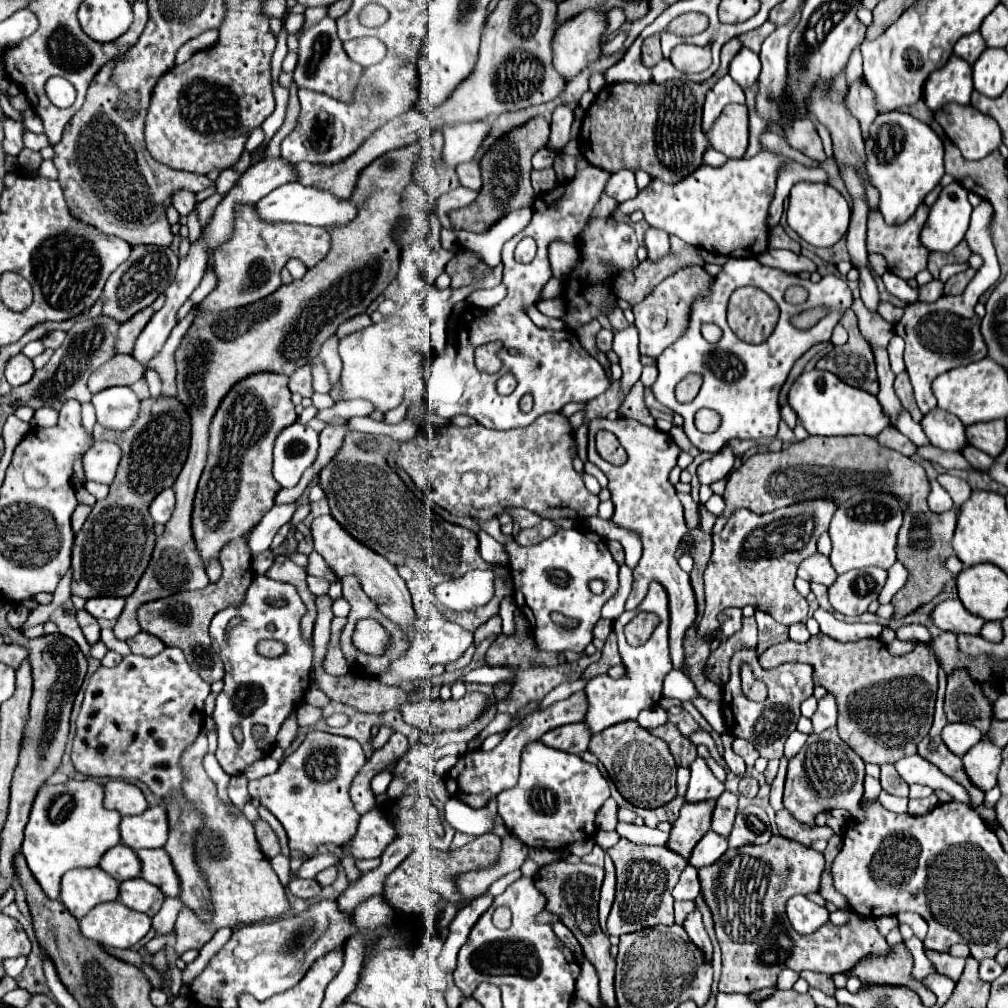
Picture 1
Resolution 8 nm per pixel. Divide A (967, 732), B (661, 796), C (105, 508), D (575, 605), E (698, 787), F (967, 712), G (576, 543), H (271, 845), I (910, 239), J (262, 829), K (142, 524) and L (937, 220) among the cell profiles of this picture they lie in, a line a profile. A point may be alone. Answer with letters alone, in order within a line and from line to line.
A
B
C K
D G
E
F
H J
I
L

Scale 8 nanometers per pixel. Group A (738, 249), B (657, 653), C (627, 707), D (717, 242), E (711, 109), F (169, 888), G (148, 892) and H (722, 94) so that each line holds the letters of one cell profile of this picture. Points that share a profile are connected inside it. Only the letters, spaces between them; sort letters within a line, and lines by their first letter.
A D
B C
E H
F
G

